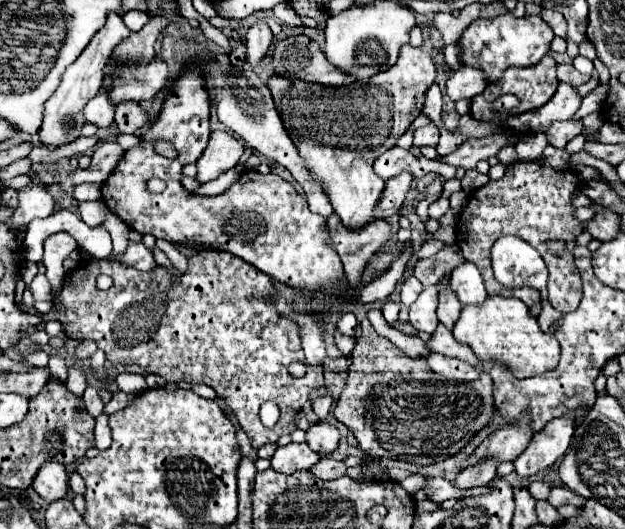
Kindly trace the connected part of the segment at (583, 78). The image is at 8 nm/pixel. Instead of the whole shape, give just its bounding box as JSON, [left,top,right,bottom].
[558,63,590,87]

